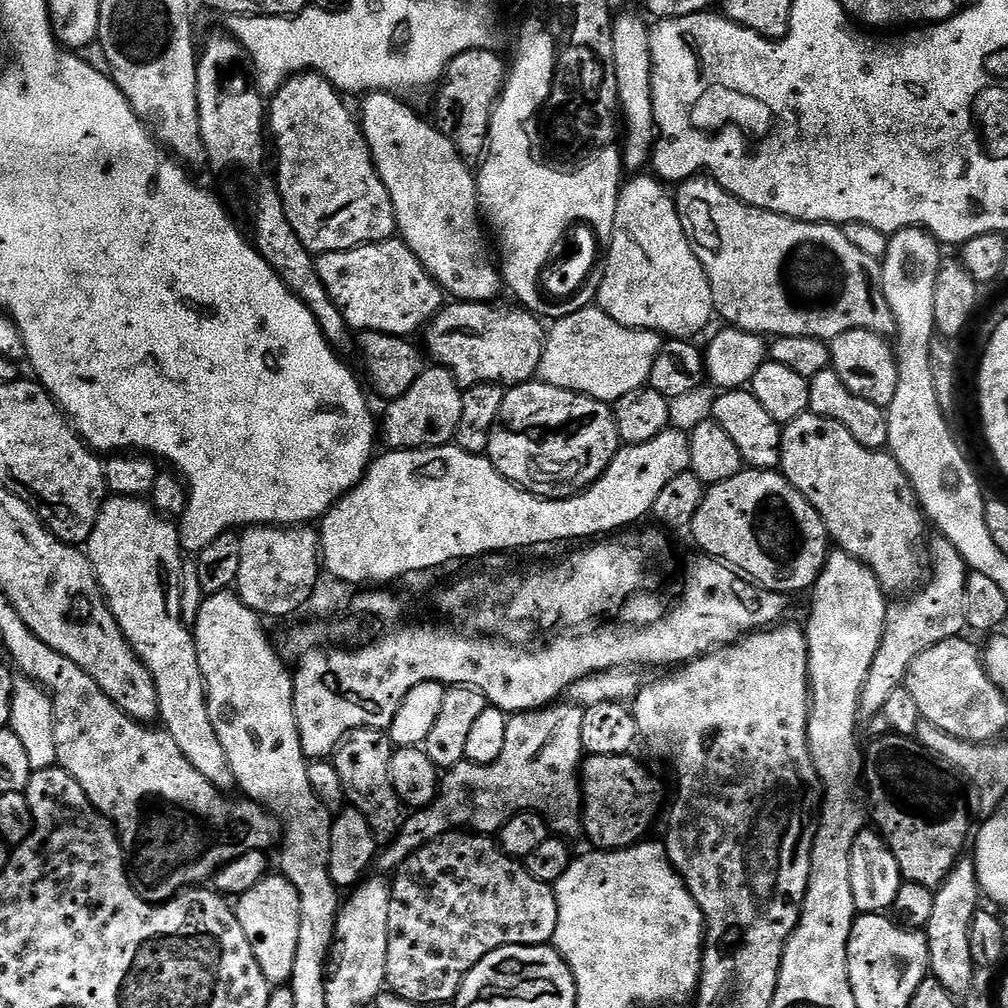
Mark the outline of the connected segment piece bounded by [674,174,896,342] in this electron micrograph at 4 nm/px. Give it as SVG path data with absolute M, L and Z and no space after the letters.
M704 174L692 176L689 180L683 181L677 188L680 189L675 189L674 199L682 222L682 230L686 230L686 238L691 242L694 254L706 270L706 278L712 287L712 297L716 307L715 315L719 319L721 316L725 325L740 328L744 332L754 332L765 338L801 336L802 338L814 338L825 342L831 342L838 334L846 334L846 330L858 330L859 328L865 328L885 338L891 337L895 333L896 319L890 310L890 302L886 302L886 294L882 290L880 264L876 258L858 250L857 246L854 246L846 238L843 227L834 224L811 224L808 220L795 220L777 212L767 212L761 208L755 208L742 202L737 196L730 195L717 180Z

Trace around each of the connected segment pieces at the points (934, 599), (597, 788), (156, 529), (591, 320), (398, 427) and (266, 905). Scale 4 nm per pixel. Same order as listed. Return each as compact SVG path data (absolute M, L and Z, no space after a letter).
M936 538L932 544L932 560L930 556L930 579L903 602L893 603L888 609L878 654L874 654L870 674L866 674L866 686L862 686L861 717L871 718L884 711L890 694L907 681L910 662L914 662L914 658L918 658L922 650L930 650L930 646L943 640L957 639L963 633L960 631L968 628L966 582L969 571L962 554L958 554L958 550L954 550L948 540Z
M635 755L588 756L582 764L582 836L596 850L614 852L617 848L630 848L649 835L660 796L656 793L656 780L635 760Z
M109 495L100 508L98 522L94 522L94 530L86 542L86 555L96 571L109 610L128 639L128 645L136 651L136 657L154 678L160 703L159 723L170 734L170 738L178 742L178 750L186 754L186 762L190 762L190 766L194 766L194 770L198 770L206 782L225 794L231 793L231 788L237 787L236 775L230 766L230 758L226 758L226 750L222 750L222 742L218 742L218 734L214 734L214 722L210 722L208 709L208 687L204 685L204 675L198 666L196 637L193 629L183 620L184 585L181 573L185 561L182 559L179 527L161 516L147 499Z
M589 306L555 321L547 329L538 376L550 386L614 402L647 383L663 343L659 333L622 326L600 307Z
M425 367L424 373L410 386L406 394L391 401L382 420L382 440L392 450L410 448L442 448L451 445L456 438L458 421L462 418L462 398L460 383L449 368Z
M269 874L258 882L258 886L238 897L234 911L246 934L246 942L250 942L250 950L254 950L254 958L258 958L258 966L262 966L262 974L269 985L287 985L294 974L294 953L298 951L298 890L290 886L285 876Z

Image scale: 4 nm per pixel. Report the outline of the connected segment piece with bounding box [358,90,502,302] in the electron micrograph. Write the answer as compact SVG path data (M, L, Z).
M372 90L361 100L364 101L360 104L360 112L358 108L360 128L372 152L372 161L376 163L378 174L392 199L399 239L414 250L418 262L422 262L424 269L439 282L449 297L460 302L495 301L500 288L502 292L502 277L497 261L488 257L473 169L461 160L450 138L441 134L435 123L428 121L427 124L410 105L403 104L399 95Z

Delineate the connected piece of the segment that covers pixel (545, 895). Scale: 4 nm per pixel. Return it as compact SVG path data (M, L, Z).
M457 830L423 844L395 873L390 887L390 942L386 950L387 987L418 1006L455 1001L466 974L486 954L506 946L552 944L558 926L556 889L538 882L517 857L507 856L495 839Z

